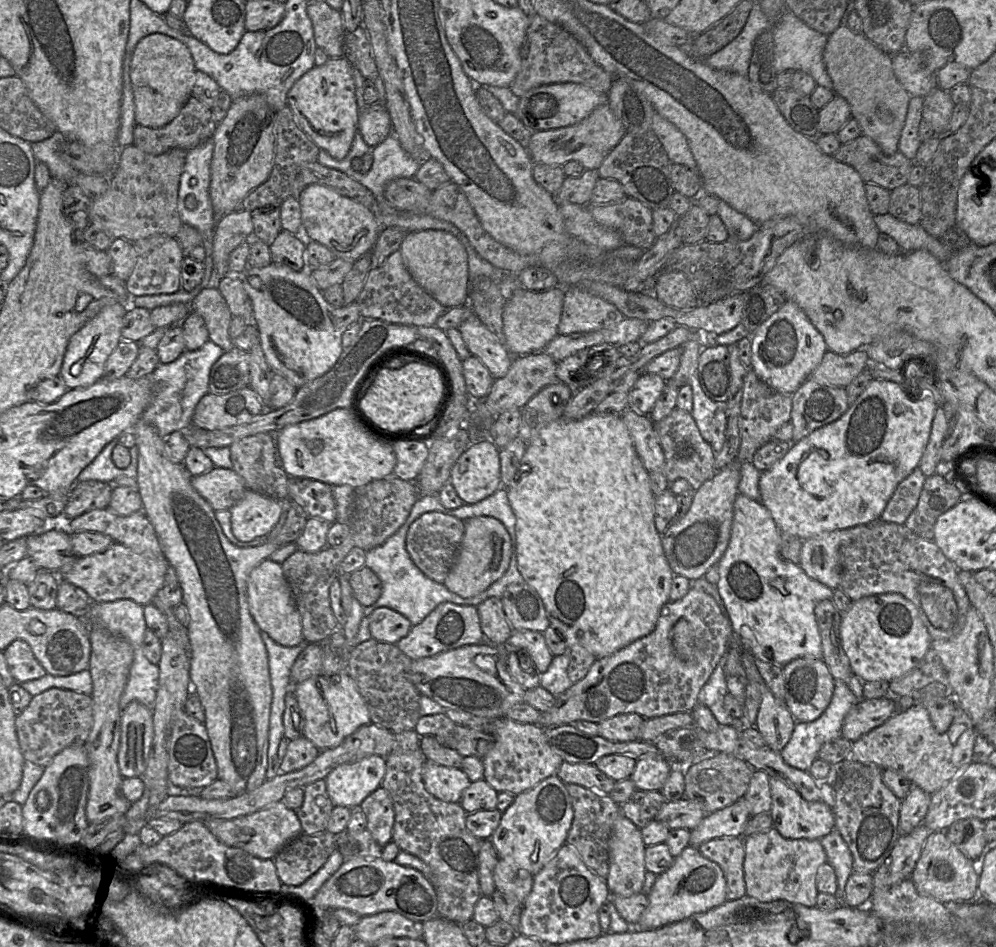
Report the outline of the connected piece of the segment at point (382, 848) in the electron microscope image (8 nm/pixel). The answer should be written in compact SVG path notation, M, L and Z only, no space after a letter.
M367 829L358 832L344 830L337 834L336 844L344 862L361 857L394 861L400 852L400 848L393 840L386 844L379 844Z

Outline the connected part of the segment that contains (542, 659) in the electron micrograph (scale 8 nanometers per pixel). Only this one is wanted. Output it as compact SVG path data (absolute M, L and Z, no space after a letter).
M513 631L508 640L508 647L526 652L541 675L547 671L554 657L545 642L544 634L541 632Z

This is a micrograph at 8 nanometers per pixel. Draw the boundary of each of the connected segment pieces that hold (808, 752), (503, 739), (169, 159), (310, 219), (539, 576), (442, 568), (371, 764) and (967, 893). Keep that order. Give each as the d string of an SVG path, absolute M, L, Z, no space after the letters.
M834 680L834 691L831 701L823 714L812 722L796 722L793 734L781 751L781 757L791 767L802 771L809 771L812 763L818 758L818 753L826 742L842 737L842 725L845 716L859 700L852 693L847 683Z
M501 717L486 724L485 733L492 735L495 742L492 749L481 759L484 769L483 779L497 793L520 794L556 774L563 762L549 746L545 729L537 724L519 723Z
M133 144L122 148L118 166L109 178L108 189L91 202L90 223L111 238L123 238L129 242L153 235L176 237L182 226L177 201L186 157L187 151L181 148L160 155L145 153Z
M320 184L305 186L297 199L303 237L326 246L336 258L352 263L372 251L382 226L377 216L363 205Z
M591 413L580 420L560 418L544 426L536 438L526 446L522 459L522 477L507 490L509 503L516 517L517 567L524 582L534 588L543 601L550 627L564 638L567 647L581 646L596 658L609 656L635 640L650 634L657 624L661 608L670 602L672 572L662 546L662 536L654 519L655 496L649 475L636 453L630 434L621 415L601 416Z
M428 512L416 519L409 527L405 547L413 563L429 579L444 584L454 564L464 536L464 521L440 512Z
M378 755L339 765L325 778L327 793L334 806L358 809L362 801L381 786L385 772L386 758Z
M945 831L929 834L911 879L919 894L944 905L976 901L978 896L978 866L948 840Z

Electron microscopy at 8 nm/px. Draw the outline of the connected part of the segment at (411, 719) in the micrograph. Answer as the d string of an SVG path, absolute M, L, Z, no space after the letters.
M371 638L352 647L348 652L346 673L354 681L368 709L372 724L393 733L414 730L421 717L420 694L407 679L409 659L395 644L379 642Z

